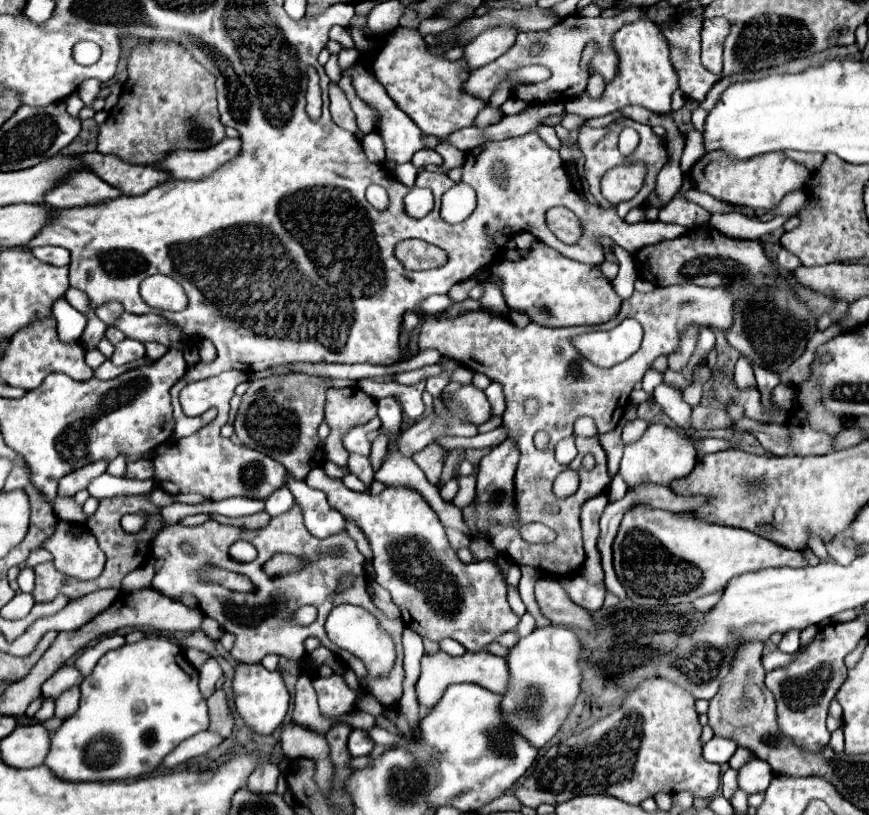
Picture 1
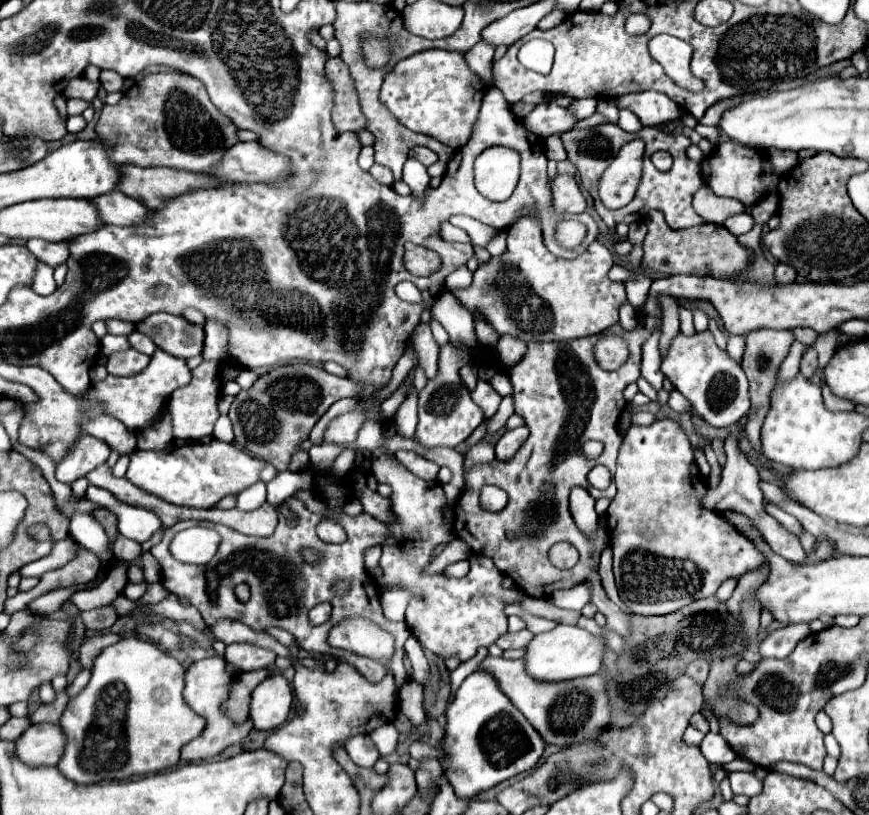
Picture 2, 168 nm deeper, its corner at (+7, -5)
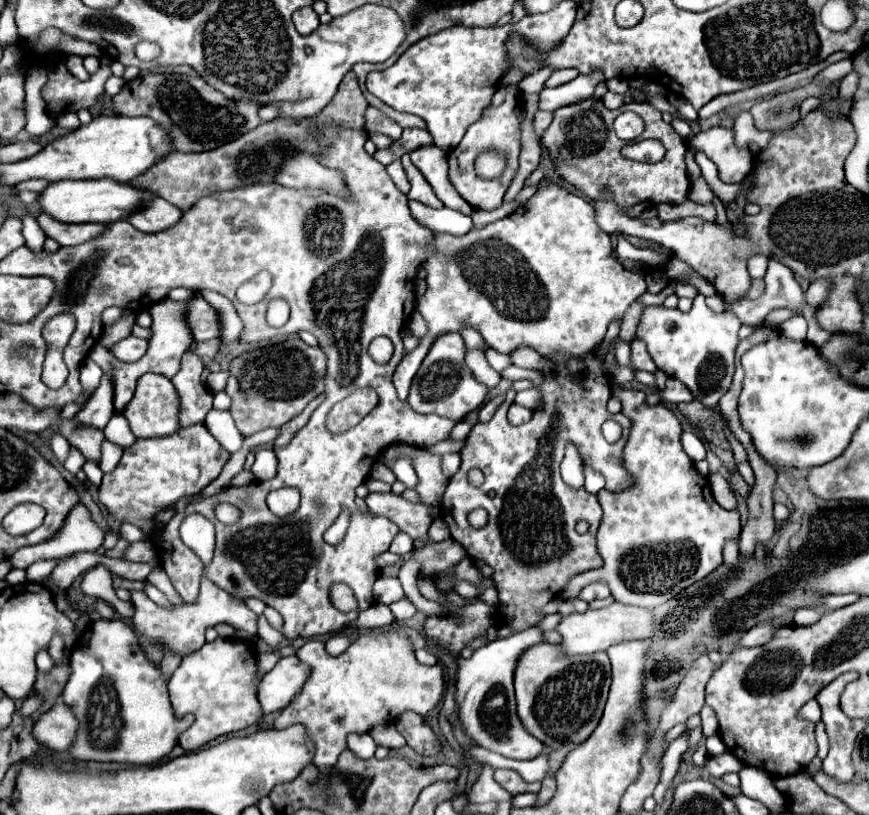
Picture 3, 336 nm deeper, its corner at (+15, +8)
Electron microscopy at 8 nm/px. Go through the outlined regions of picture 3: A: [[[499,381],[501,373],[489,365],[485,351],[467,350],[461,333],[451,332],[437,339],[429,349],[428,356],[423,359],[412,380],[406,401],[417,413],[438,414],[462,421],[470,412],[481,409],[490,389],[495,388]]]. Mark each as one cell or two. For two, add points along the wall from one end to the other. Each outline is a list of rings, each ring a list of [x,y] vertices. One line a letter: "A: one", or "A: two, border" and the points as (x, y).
A: two, border (467, 350), (463, 359), (464, 362), (474, 377), (490, 388)

